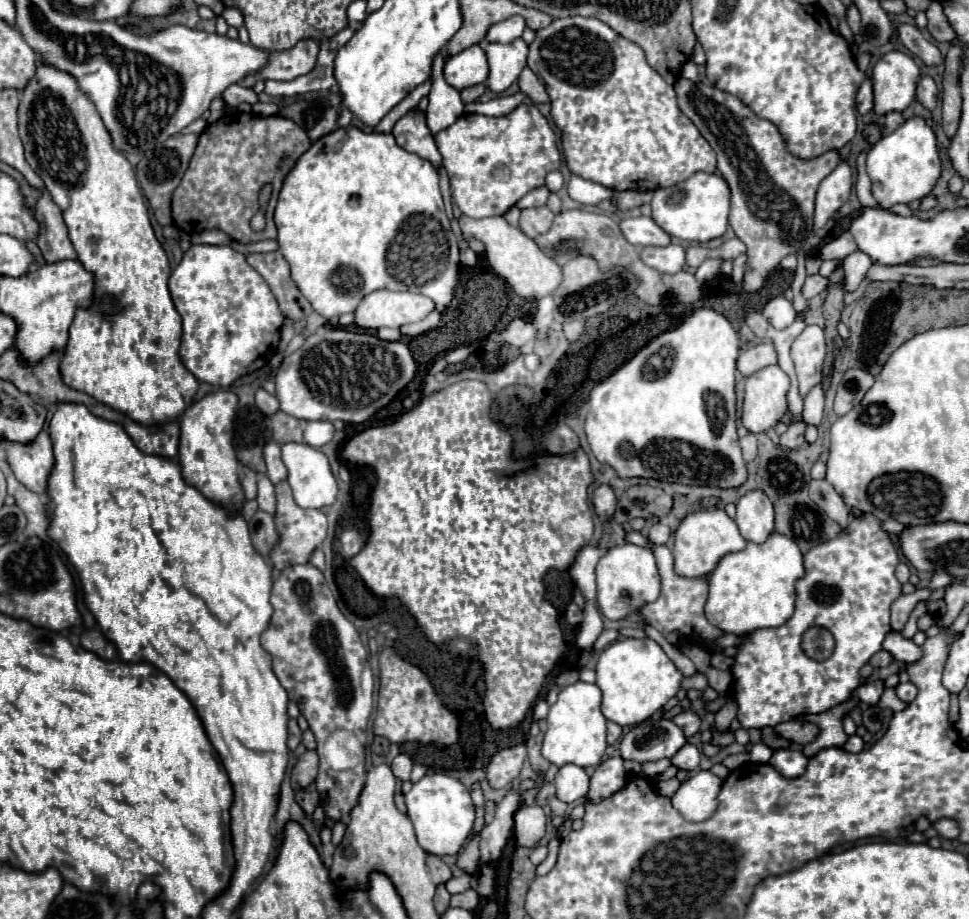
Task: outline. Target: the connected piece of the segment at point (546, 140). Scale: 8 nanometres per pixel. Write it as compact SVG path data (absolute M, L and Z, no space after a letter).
M519 104L511 114L501 118L489 118L483 114L461 114L455 124L435 134L439 152L443 154L443 166L451 184L451 198L459 210L469 218L503 216L519 198L545 184L545 176L551 170L559 170L561 154L557 150L555 134L533 104Z

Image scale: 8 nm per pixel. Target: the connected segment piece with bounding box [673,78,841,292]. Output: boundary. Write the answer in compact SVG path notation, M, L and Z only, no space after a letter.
M677 78L677 104L681 112L697 126L701 136L709 142L709 146L717 154L717 170L725 178L729 190L731 190L731 212L729 212L729 224L733 226L737 238L741 238L747 244L747 266L745 266L745 278L743 286L747 292L757 292L763 284L769 272L779 268L779 262L787 254L799 252L799 248L805 244L807 236L813 230L813 204L815 204L815 192L819 182L841 162L839 152L831 150L825 152L819 158L813 160L801 160L787 152L785 140L781 138L779 130L763 118L757 118L739 98L725 94L717 90L713 84L707 82L691 82L687 78Z

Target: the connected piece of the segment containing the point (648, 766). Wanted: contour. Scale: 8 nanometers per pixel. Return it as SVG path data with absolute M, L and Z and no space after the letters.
M668 758L658 760L657 762L646 762L642 764L642 772L649 776L658 775L669 766L671 766L671 760Z

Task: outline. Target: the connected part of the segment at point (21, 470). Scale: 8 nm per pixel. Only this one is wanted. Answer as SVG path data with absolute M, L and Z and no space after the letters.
M43 430L35 442L25 446L15 442L1 442L1 446L7 452L7 460L19 482L37 494L47 492L47 480L55 462L49 432Z

